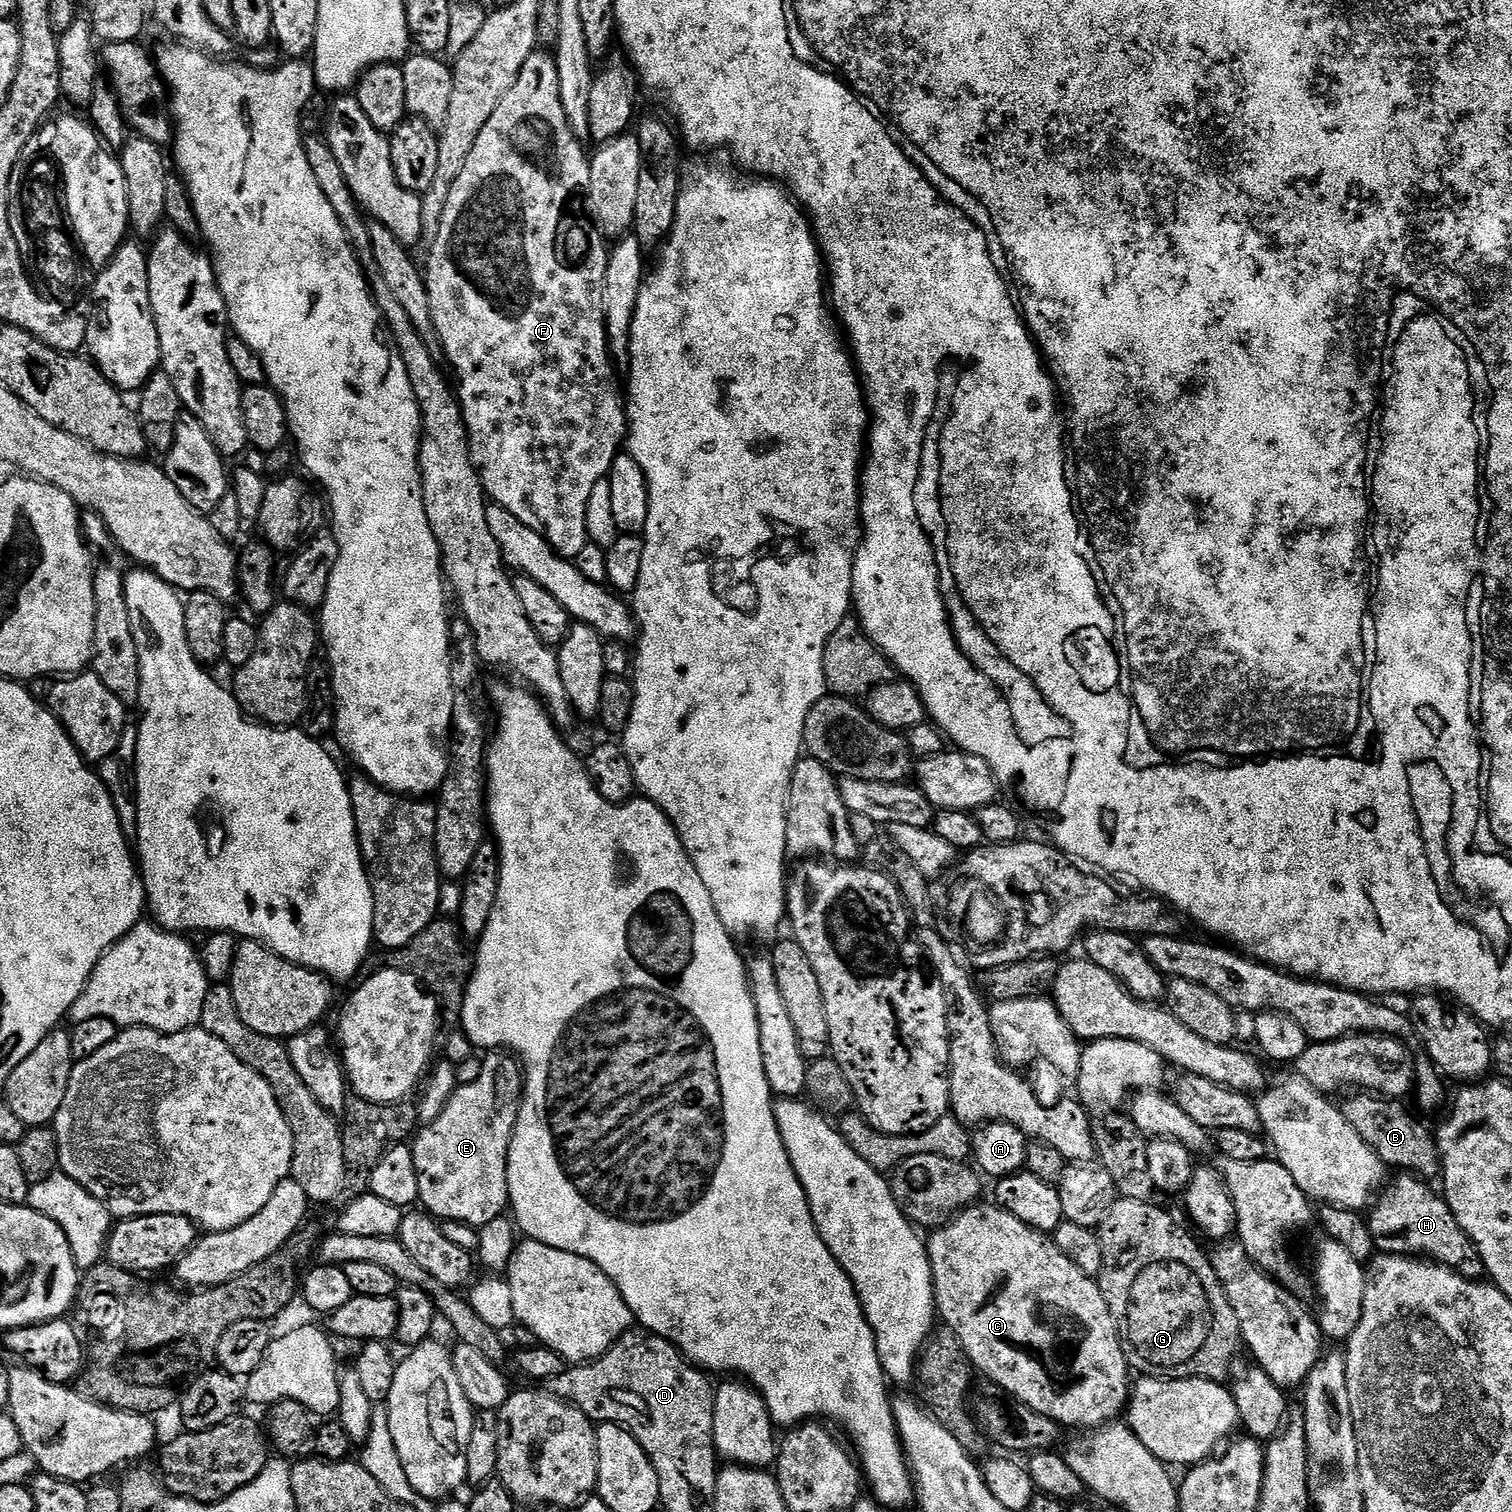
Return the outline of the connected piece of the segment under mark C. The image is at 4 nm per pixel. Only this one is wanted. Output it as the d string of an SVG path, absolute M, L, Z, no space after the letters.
M977 1202L972 1205L970 1208L964 1209L960 1212L953 1220L949 1220L943 1228L935 1229L931 1233L932 1237L927 1237L926 1247L928 1250L928 1257L930 1258L930 1270L932 1271L932 1285L934 1286L934 1294L936 1295L936 1311L938 1313L939 1319L948 1327L948 1329L953 1332L958 1338L960 1345L966 1350L968 1355L968 1360L972 1364L973 1369L977 1373L980 1372L988 1380L993 1380L998 1387L1001 1388L1004 1392L1009 1392L1017 1401L1017 1405L1029 1408L1032 1412L1037 1412L1038 1414L1046 1414L1046 1418L1050 1418L1056 1424L1063 1426L1065 1429L1068 1428L1080 1428L1076 1430L1084 1430L1089 1426L1103 1426L1109 1422L1115 1421L1116 1416L1125 1411L1128 1407L1128 1401L1130 1399L1130 1379L1128 1380L1128 1372L1130 1373L1130 1361L1126 1355L1125 1345L1122 1343L1122 1328L1118 1323L1117 1317L1116 1320L1112 1317L1112 1308L1113 1305L1104 1297L1104 1290L1100 1287L1099 1283L1093 1277L1082 1274L1082 1270L1078 1270L1078 1266L1074 1266L1074 1262L1070 1262L1070 1258L1066 1258L1066 1254L1062 1254L1062 1250L1058 1250L1055 1239L1049 1238L1043 1232L1035 1232L1030 1226L1026 1226L1026 1222L1018 1222L1018 1218L1014 1218L1014 1214L1010 1214L1006 1210L996 1207L995 1203L988 1202Z

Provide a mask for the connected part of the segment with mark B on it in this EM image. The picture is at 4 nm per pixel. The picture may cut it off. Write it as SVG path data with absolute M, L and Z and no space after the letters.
M1352 1094L1342 1111L1346 1122L1358 1130L1362 1142L1378 1154L1378 1158L1389 1169L1399 1170L1404 1174L1415 1174L1421 1178L1432 1178L1432 1175L1441 1171L1440 1147L1436 1144L1433 1129L1419 1124L1403 1107L1399 1100L1386 1100L1375 1094Z

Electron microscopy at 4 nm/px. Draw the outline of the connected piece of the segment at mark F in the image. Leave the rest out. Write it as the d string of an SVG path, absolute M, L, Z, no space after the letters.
M537 50L532 52L530 58L526 58L526 66L522 66L522 70L518 74L518 82L514 82L510 94L506 98L502 98L498 110L494 110L494 114L490 114L490 122L486 122L486 126L482 126L482 134L478 134L478 142L474 142L474 150L470 150L470 158L466 158L466 166L462 166L462 174L458 174L458 182L454 182L454 190L450 190L450 198L446 198L446 210L442 210L442 226L438 226L436 239L431 241L430 244L432 253L428 256L428 269L425 267L422 272L424 285L430 294L430 314L436 327L436 337L440 340L442 353L444 352L445 358L448 359L449 365L447 364L447 367L450 372L450 367L452 367L453 373L451 372L451 375L453 377L456 375L460 379L458 399L460 408L464 411L464 424L468 427L468 445L472 451L472 465L476 468L476 473L480 475L480 481L487 499L493 504L500 504L506 510L510 510L510 514L514 514L514 518L518 518L518 522L526 522L526 526L530 526L530 530L542 534L542 538L547 544L559 556L565 558L574 558L578 554L582 554L582 550L590 543L586 530L586 502L590 502L590 494L594 490L594 486L598 486L598 482L607 477L614 458L621 455L622 445L626 440L626 404L622 399L621 385L619 388L616 385L615 378L612 377L614 357L608 350L608 331L604 325L604 279L608 269L610 248L592 219L590 156L588 152L587 154L584 153L584 147L585 145L572 133L566 122L566 110L562 110L562 94L558 92L558 66L556 65L555 55L551 51Z

